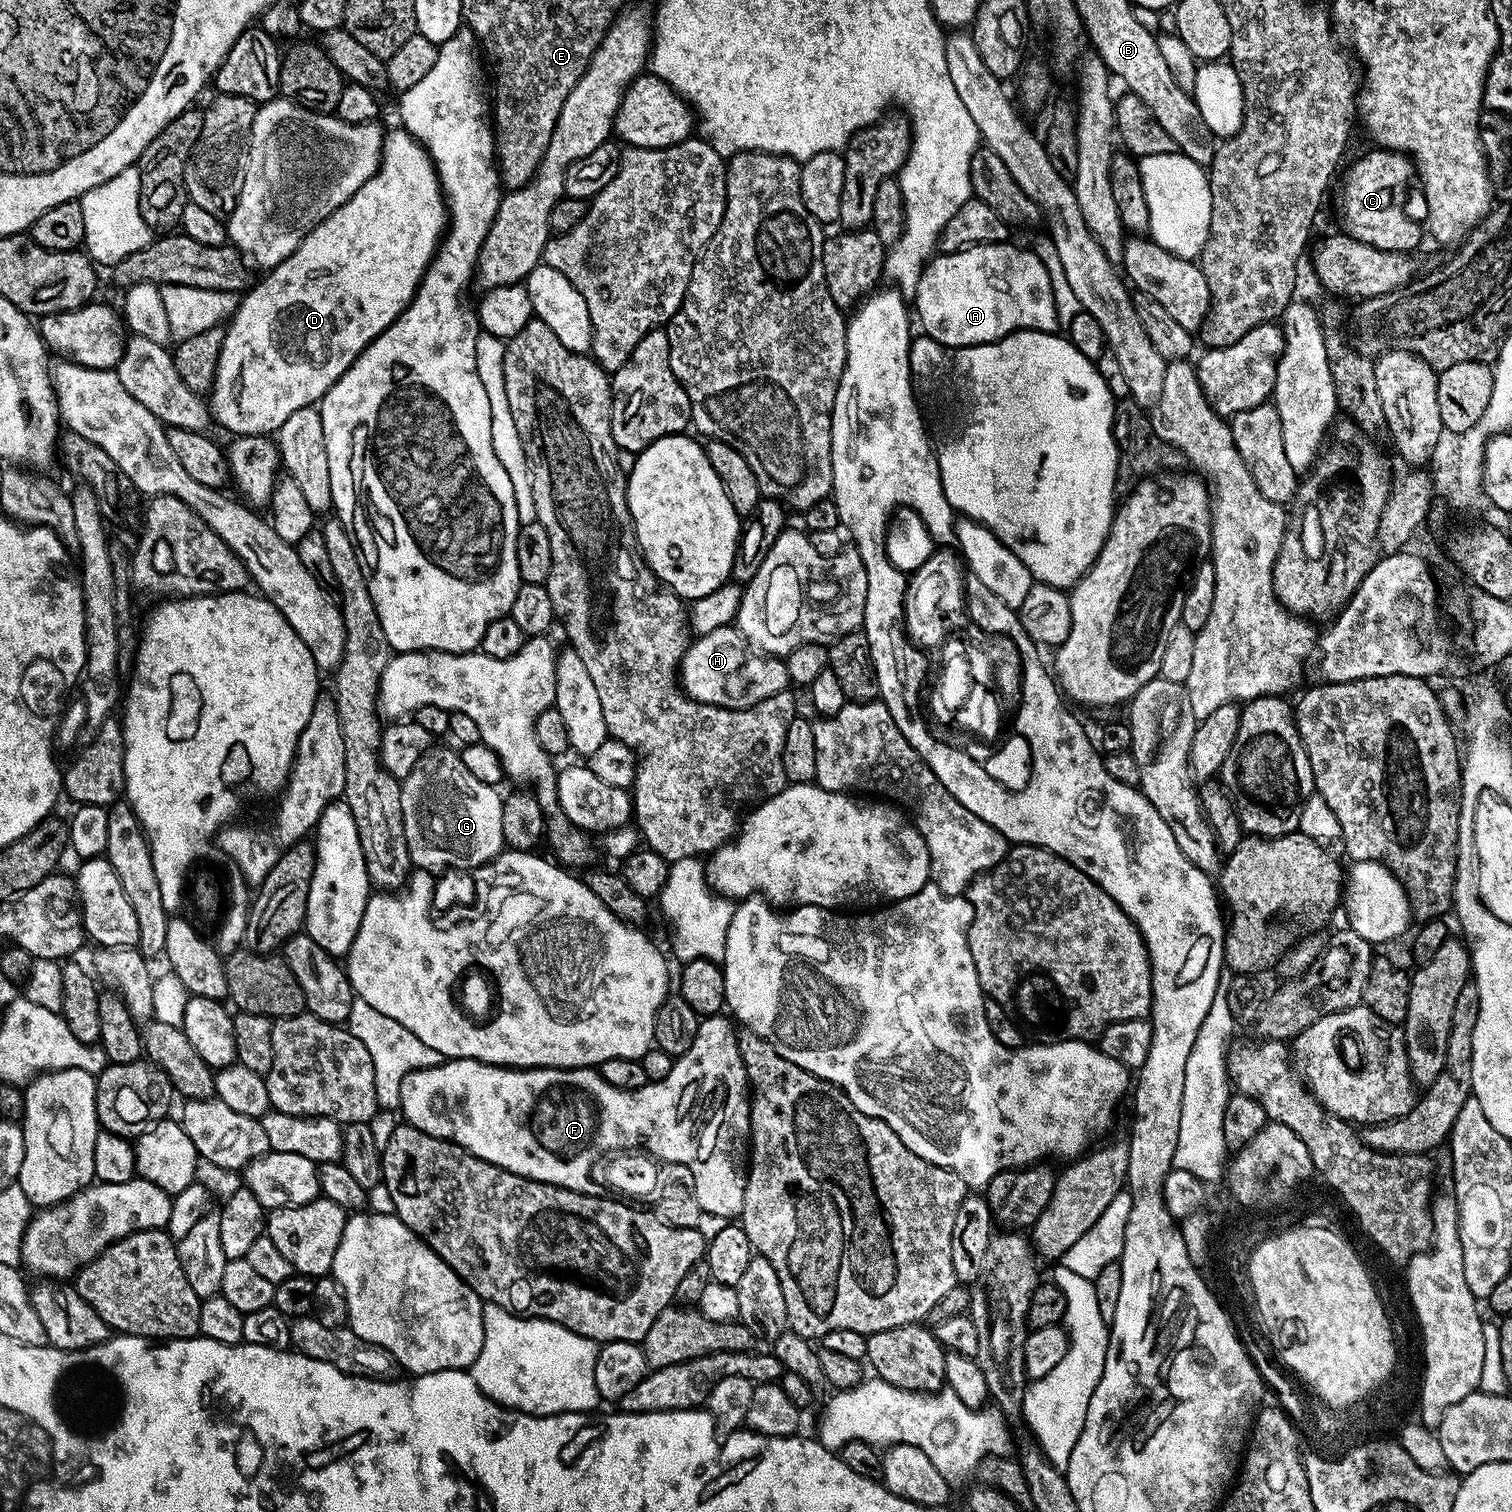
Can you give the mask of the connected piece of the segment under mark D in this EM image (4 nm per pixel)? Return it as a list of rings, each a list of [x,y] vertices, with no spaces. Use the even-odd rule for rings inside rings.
[[[389,131],[384,138],[384,150],[380,153],[380,169],[345,204],[338,206],[338,210],[334,210],[330,218],[318,222],[318,226],[314,226],[314,230],[310,230],[310,234],[302,238],[290,258],[286,258],[277,268],[271,269],[265,275],[268,276],[265,280],[257,279],[252,287],[239,297],[236,311],[232,313],[224,329],[222,350],[218,354],[216,377],[210,393],[211,419],[215,423],[217,420],[226,431],[232,432],[233,437],[268,436],[275,434],[282,422],[286,422],[286,418],[294,414],[294,410],[315,405],[330,390],[330,386],[334,386],[334,382],[338,382],[338,378],[346,374],[346,370],[360,357],[365,346],[374,338],[378,338],[378,334],[382,334],[404,313],[404,307],[414,298],[416,287],[420,285],[424,271],[436,255],[445,231],[446,201],[444,193],[440,191],[440,179],[436,177],[436,168],[432,165],[428,151],[409,132]]]

